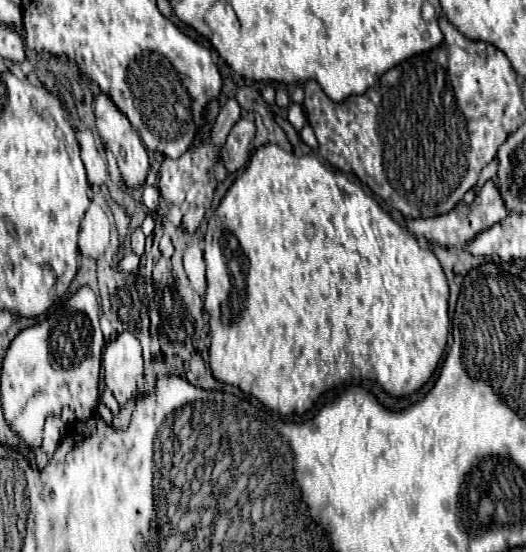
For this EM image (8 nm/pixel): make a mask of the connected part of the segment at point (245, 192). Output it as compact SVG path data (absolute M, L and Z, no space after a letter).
M277 145L259 147L245 171L231 185L213 217L209 219L205 233L205 263L207 263L207 295L205 309L211 315L211 347L209 347L209 365L213 377L237 385L241 391L251 393L265 407L281 415L303 415L315 399L335 387L337 383L351 379L371 379L383 387L395 399L405 399L419 391L433 375L439 365L439 359L445 351L447 333L449 333L449 285L437 257L429 249L421 249L417 239L401 227L375 199L363 189L361 183L347 179L343 173L329 171L317 157L303 155L295 157L293 153L283 151Z

